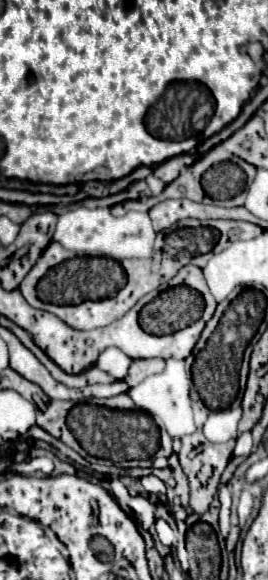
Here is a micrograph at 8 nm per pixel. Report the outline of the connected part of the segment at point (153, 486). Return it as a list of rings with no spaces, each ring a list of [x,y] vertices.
[[[148,475],[140,479],[141,484],[149,495],[165,495],[167,488],[162,480],[154,475]]]

